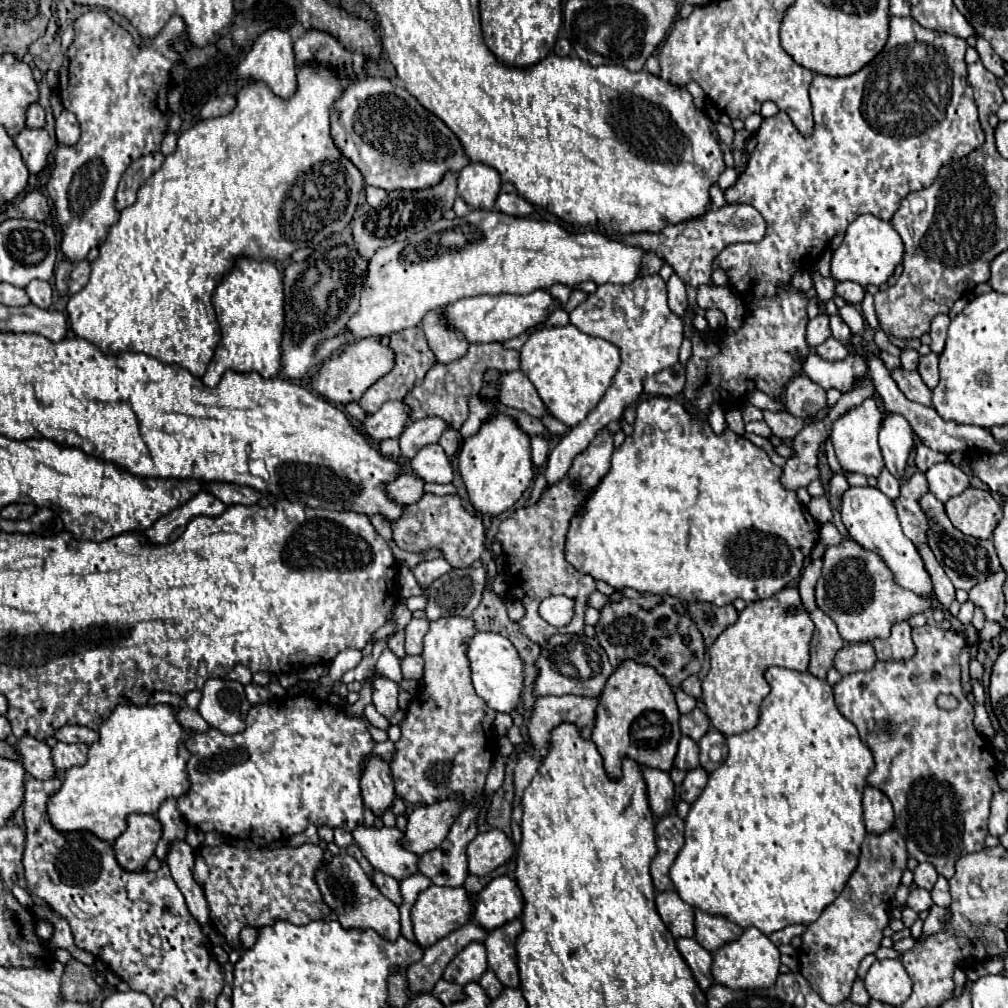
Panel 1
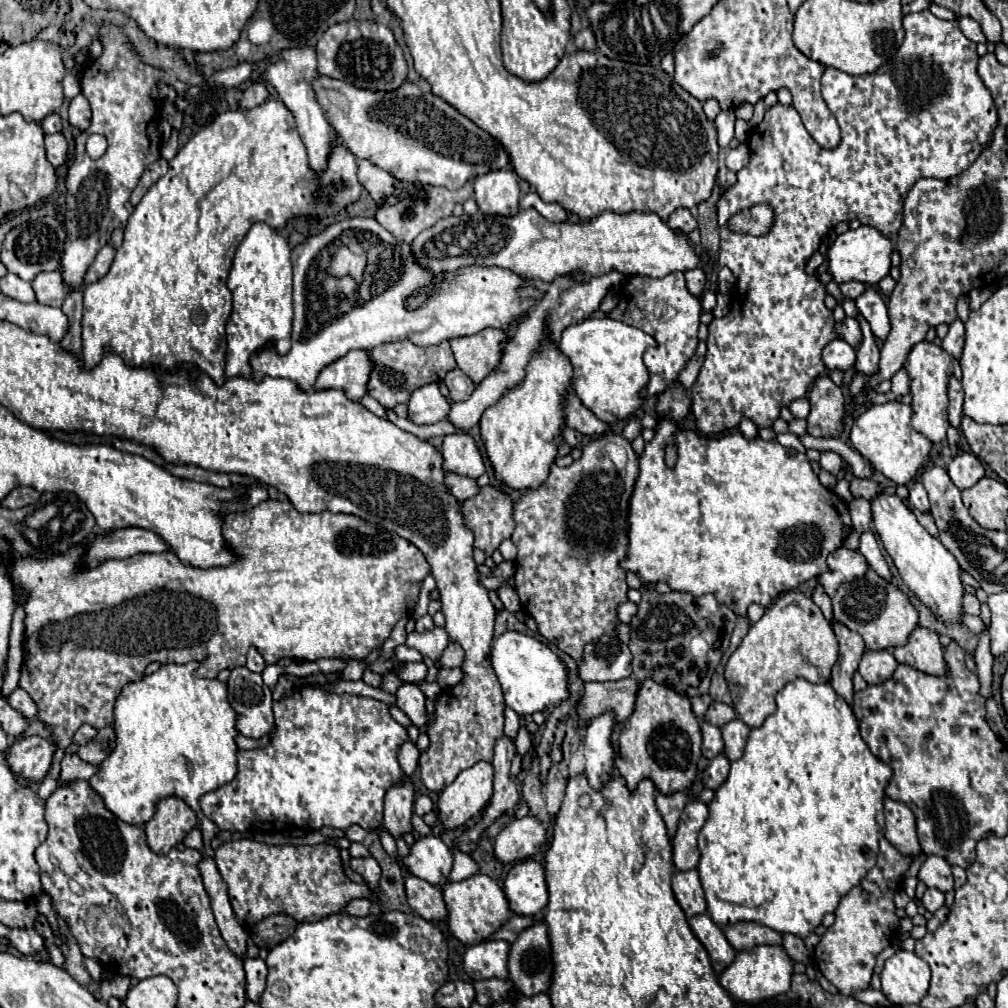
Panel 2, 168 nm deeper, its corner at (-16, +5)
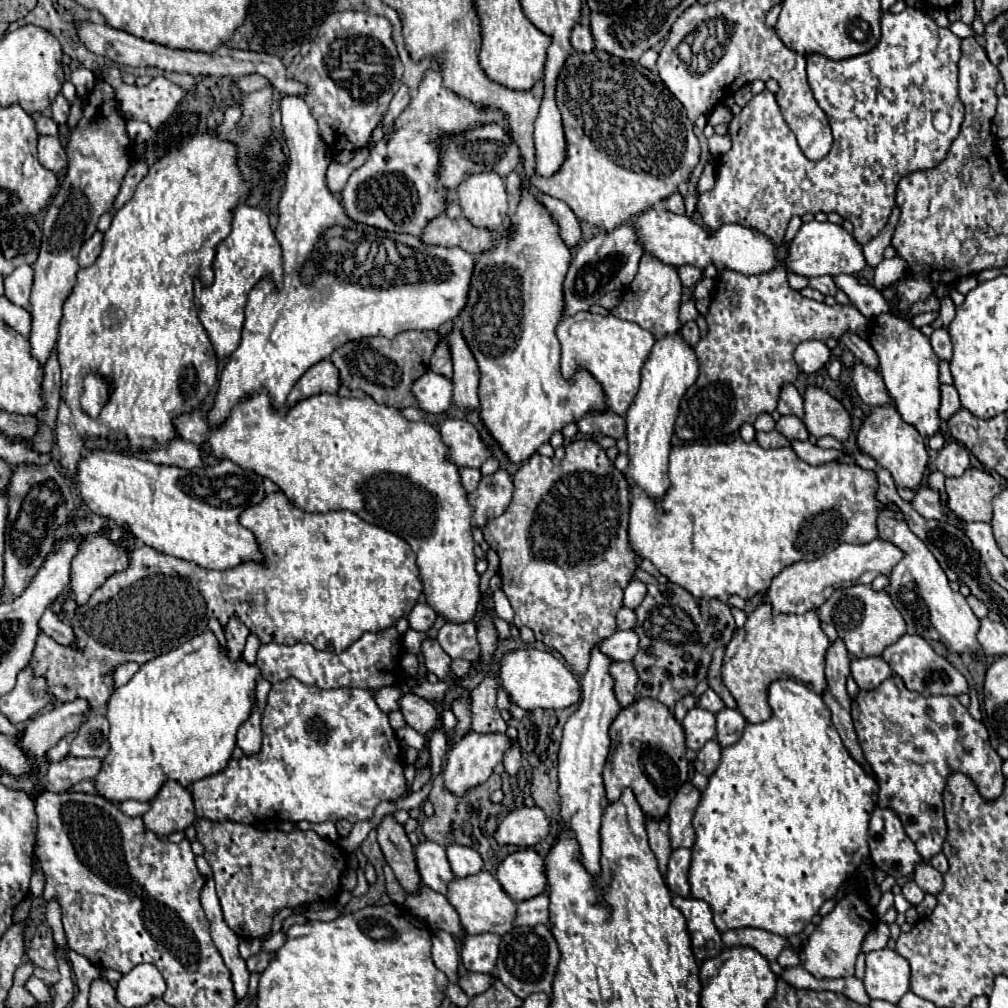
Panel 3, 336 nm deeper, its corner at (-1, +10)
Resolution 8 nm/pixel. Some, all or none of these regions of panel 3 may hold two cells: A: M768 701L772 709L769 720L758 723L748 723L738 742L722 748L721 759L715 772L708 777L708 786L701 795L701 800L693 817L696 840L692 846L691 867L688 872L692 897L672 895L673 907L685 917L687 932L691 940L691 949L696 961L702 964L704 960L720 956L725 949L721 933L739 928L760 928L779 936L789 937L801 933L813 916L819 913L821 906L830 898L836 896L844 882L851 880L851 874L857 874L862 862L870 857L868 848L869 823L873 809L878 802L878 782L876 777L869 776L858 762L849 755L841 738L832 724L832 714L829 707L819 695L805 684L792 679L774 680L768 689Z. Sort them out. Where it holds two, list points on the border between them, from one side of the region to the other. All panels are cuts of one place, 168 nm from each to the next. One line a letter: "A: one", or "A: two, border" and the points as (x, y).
A: two, border (692, 897), (702, 899), (708, 905), (712, 912), (712, 922), (720, 933)

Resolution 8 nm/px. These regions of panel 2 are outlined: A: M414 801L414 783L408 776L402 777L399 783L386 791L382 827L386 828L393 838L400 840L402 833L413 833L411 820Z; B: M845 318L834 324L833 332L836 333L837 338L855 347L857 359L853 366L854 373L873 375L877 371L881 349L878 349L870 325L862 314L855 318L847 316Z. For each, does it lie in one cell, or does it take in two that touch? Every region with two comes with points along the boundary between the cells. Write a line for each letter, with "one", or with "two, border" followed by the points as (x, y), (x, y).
A: one
B: two, border (855, 317), (860, 330), (860, 340), (856, 348)

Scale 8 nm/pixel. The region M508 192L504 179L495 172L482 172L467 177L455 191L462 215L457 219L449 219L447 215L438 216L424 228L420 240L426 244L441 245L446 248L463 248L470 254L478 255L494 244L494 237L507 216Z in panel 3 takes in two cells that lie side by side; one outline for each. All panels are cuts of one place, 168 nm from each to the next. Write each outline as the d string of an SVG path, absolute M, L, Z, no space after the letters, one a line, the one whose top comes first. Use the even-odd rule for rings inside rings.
M495 172L467 177L455 191L462 215L469 223L497 234L507 216L508 192L504 179Z
M441 215L427 224L420 240L426 244L441 245L446 248L457 246L477 256L493 246L495 235L490 230L473 226L463 215L457 219Z

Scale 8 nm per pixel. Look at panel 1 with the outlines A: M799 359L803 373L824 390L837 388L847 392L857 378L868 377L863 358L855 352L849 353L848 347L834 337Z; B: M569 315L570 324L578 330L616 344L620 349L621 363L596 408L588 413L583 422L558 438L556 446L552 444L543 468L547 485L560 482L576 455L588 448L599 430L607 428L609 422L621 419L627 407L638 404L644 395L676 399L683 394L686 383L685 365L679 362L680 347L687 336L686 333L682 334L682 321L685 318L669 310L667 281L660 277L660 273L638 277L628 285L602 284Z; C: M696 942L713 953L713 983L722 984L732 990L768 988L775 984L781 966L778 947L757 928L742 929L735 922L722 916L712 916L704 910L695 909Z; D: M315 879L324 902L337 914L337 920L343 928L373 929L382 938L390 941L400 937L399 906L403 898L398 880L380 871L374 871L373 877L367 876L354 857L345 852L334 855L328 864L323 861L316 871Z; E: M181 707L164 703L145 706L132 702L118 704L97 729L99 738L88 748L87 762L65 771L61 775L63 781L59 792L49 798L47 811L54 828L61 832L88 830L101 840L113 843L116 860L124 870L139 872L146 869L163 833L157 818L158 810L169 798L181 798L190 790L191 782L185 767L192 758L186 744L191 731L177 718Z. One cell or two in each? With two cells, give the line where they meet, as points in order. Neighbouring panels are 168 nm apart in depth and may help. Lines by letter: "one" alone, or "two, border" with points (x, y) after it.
A: two, border (848, 352), (842, 359), (836, 361), (830, 361), (814, 353)
B: two, border (678, 362), (647, 377), (642, 383), (642, 392), (644, 394)
C: two, border (744, 929), (735, 940), (722, 945), (713, 953)
D: two, border (371, 877), (370, 879), (373, 884), (398, 907)
E: two, border (156, 815), (152, 813), (131, 813), (126, 818), (125, 829), (113, 843)

